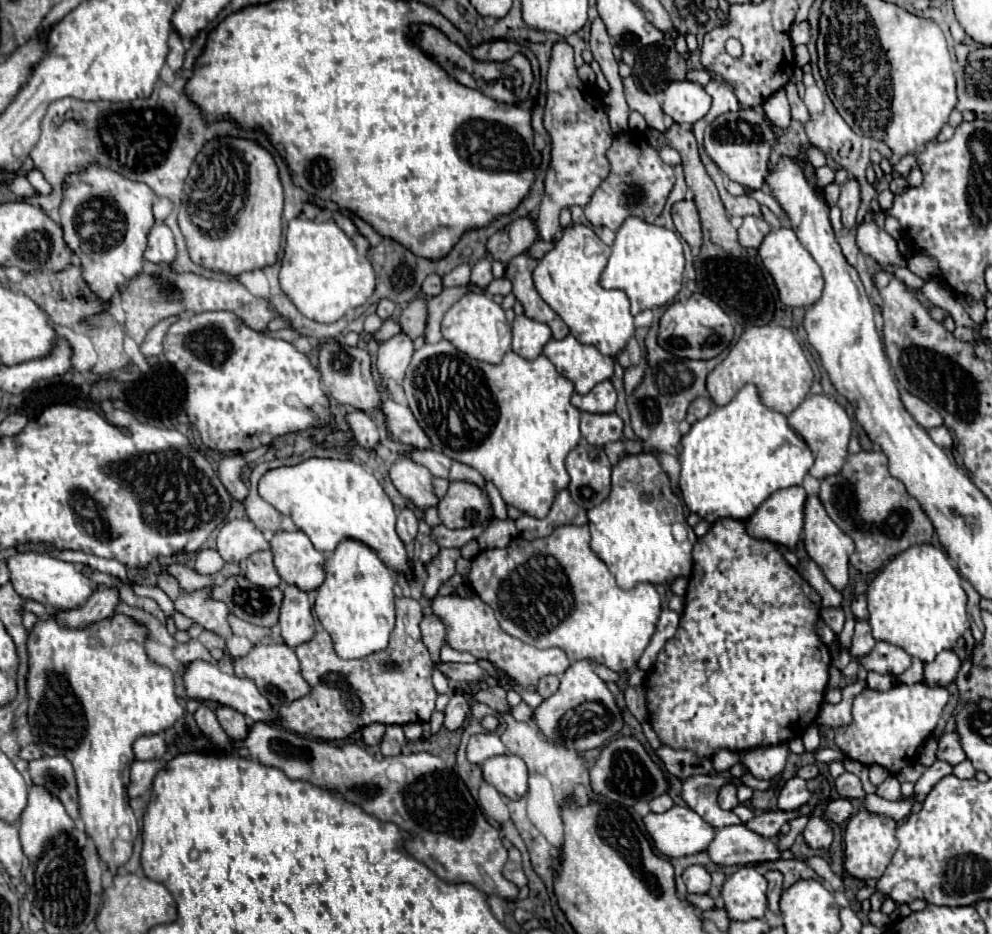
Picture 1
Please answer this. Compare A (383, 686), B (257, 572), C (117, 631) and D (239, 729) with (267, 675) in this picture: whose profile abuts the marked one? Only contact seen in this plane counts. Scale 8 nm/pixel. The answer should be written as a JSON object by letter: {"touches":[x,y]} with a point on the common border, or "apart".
{"A":{"touches":[303,679]},"B":"apart","C":"apart","D":"apart"}

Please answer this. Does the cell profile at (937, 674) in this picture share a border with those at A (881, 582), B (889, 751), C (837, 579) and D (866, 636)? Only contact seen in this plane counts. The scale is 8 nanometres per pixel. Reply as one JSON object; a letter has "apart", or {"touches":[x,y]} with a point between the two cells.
{"A":{"touches":[938,653]},"B":{"touches":[934,685]},"C":"apart","D":"apart"}

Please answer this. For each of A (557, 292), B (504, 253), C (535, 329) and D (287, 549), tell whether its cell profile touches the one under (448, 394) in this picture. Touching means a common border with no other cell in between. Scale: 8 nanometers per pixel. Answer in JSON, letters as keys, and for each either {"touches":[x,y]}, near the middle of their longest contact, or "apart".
{"A":"apart","B":"apart","C":{"touches":[524,357]},"D":"apart"}

